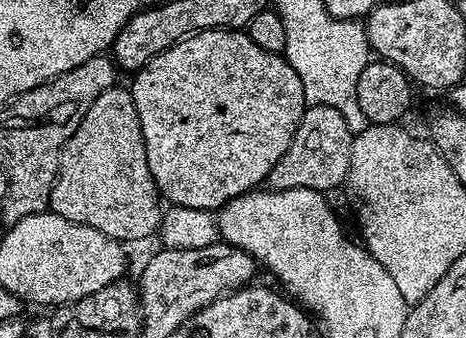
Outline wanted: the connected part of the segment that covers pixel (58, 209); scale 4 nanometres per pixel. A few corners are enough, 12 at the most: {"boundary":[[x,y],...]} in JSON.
{"boundary":[[131,90],[86,109],[50,209],[117,241],[157,234],[162,196]]}

